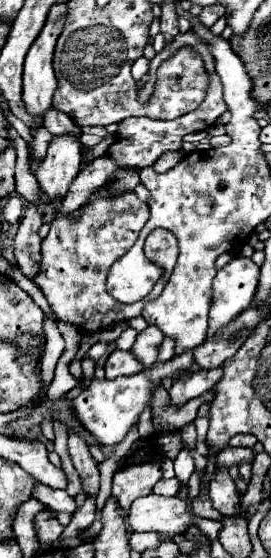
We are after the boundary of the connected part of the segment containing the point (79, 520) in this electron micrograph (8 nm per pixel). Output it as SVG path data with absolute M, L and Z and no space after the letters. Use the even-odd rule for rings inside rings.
M87 498L85 504L75 512L71 524L63 530L63 536L67 536L67 538L75 538L75 536L79 534L79 530L89 528L89 526L93 524L93 520L95 520L95 500Z

